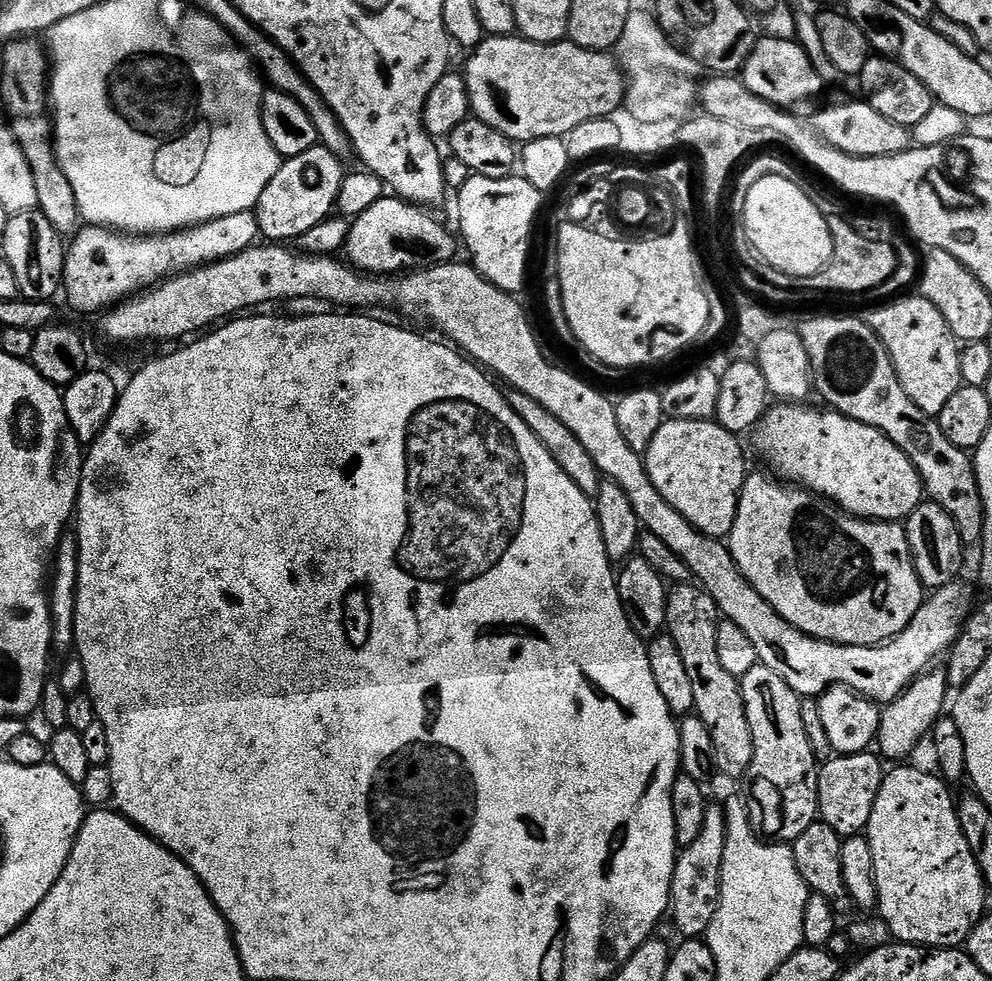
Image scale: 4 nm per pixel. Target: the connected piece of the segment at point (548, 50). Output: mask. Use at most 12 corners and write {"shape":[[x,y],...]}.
{"shape":[[488,36],[471,115],[513,142],[625,103],[615,55]]}

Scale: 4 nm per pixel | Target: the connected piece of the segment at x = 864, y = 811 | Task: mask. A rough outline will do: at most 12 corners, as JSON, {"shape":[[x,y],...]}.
{"shape":[[872,750],[823,761],[818,816],[841,838],[867,829],[886,775]]}

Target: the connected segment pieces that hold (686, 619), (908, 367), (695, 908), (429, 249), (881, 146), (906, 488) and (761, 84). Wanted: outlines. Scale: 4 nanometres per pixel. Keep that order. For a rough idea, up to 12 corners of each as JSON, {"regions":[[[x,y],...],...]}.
{"regions":[[[669,591],[666,634],[714,741],[719,775],[747,777],[754,740],[740,680],[718,659],[720,607]],[[919,294],[866,316],[927,416],[962,386],[946,318]],[[723,803],[679,849],[668,899],[681,937],[714,922],[726,848]],[[395,195],[348,229],[347,263],[373,276],[457,259],[427,207]],[[863,99],[825,103],[811,127],[862,158],[913,147],[909,129]],[[769,407],[756,448],[781,481],[862,520],[907,521],[926,496],[874,426]],[[792,38],[757,39],[750,94],[801,118],[826,91]]]}

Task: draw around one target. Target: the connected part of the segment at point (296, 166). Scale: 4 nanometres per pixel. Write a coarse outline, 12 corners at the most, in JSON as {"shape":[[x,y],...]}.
{"shape":[[323,146],[287,157],[254,209],[296,242],[333,215],[346,175]]}

